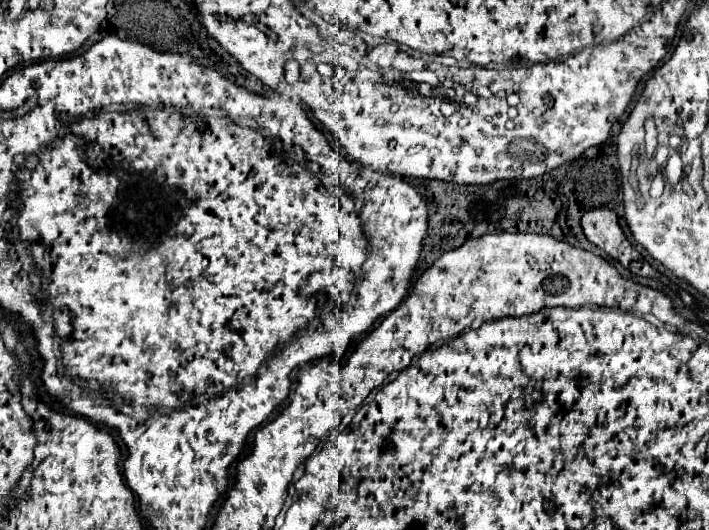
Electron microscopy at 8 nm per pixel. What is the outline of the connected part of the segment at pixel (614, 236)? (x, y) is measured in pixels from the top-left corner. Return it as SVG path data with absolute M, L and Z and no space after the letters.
M592 209L582 217L582 229L586 239L598 249L606 251L612 259L620 261L626 269L628 263L640 261L640 253L626 241L624 231L618 225L618 215L610 209Z

